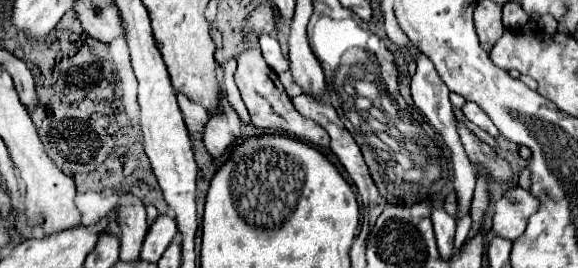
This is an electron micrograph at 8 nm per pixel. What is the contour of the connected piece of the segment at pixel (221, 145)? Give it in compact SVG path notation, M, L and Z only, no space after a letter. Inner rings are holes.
M227 99L221 101L221 107L225 109L223 115L213 115L209 117L209 123L205 127L205 149L209 151L211 157L219 159L227 149L235 147L241 135L241 121L235 113L235 109L229 105Z

